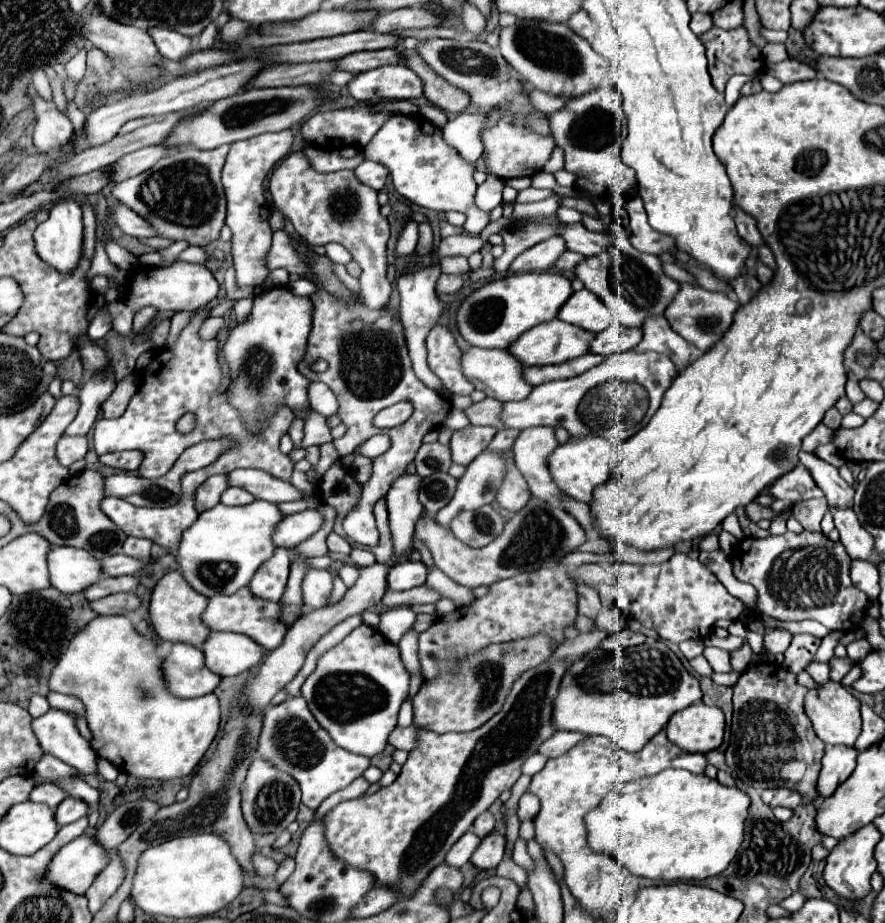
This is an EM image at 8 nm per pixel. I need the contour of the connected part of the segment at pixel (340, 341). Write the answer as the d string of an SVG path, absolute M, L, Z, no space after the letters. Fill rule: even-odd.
M318 287L318 293L312 295L312 303L314 303L314 325L308 337L308 353L304 361L298 365L298 371L310 381L326 383L338 397L340 403L338 415L342 423L348 427L348 431L344 437L334 441L336 449L352 453L360 443L368 441L372 435L378 433L388 435L392 441L386 453L372 459L372 475L362 485L360 505L344 519L344 531L350 539L354 539L360 545L376 545L378 529L372 515L374 503L386 497L396 477L406 473L408 463L414 461L414 455L422 445L422 437L444 423L452 405L446 403L442 395L428 389L414 375L412 361L408 357L406 341L402 335L402 325L392 319L390 307L380 311L366 309L362 297L356 297L356 301L342 305L332 295L324 293L322 287ZM316 359L328 361L328 369L324 373L312 373L312 361ZM400 401L410 401L414 405L414 413L406 421L406 427L394 427L390 431L376 429L372 425L374 415L380 409Z

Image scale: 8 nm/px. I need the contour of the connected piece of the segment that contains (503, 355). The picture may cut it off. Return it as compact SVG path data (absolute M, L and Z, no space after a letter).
M470 347L462 355L462 369L466 379L472 381L474 387L484 391L488 397L512 397L498 401L524 399L534 389L524 381L522 365L508 363L508 351Z

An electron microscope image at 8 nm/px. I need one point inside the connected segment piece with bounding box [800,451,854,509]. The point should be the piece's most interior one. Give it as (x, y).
(838, 492)

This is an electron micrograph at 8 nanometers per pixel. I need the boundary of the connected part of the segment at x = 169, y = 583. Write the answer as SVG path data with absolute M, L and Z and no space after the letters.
M180 571L166 573L158 585L154 587L152 601L150 601L150 621L154 631L160 639L172 641L172 643L190 643L194 647L200 647L208 639L208 627L202 623L202 613L208 605L208 599L200 593L196 593L188 581L184 581Z

